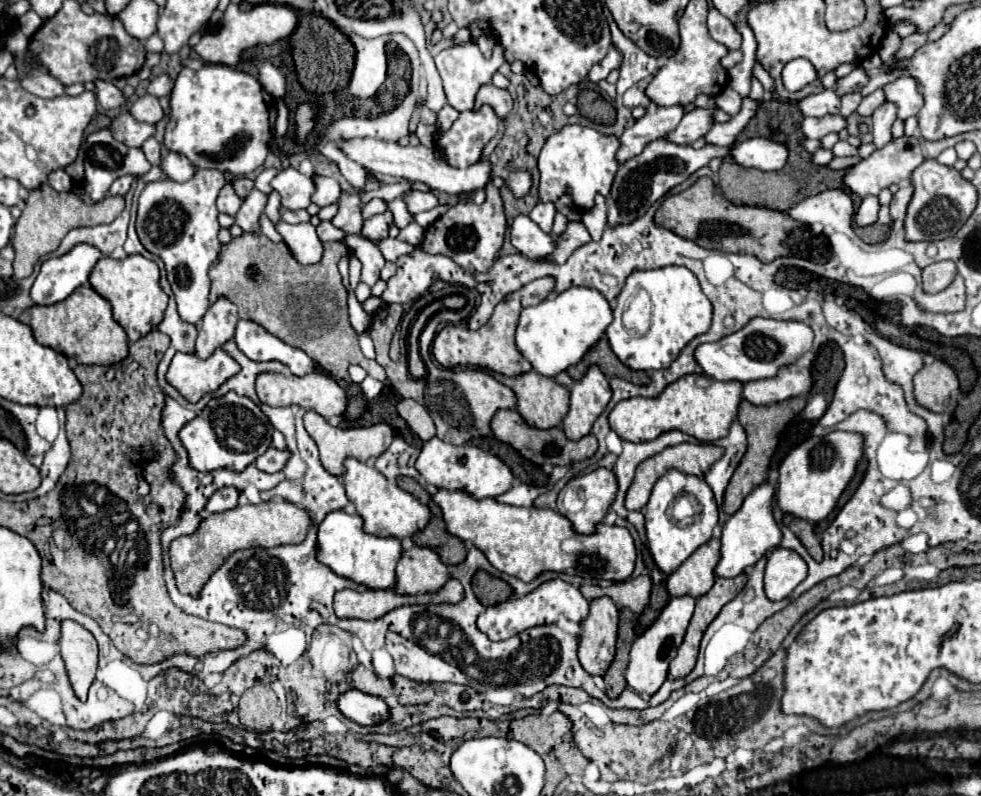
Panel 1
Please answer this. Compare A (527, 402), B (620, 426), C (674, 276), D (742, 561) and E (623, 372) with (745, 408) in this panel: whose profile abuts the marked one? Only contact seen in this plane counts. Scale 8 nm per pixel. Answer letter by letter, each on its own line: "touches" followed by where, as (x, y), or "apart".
A: apart
B: touches (738, 408)
C: apart
D: touches (746, 497)
E: apart

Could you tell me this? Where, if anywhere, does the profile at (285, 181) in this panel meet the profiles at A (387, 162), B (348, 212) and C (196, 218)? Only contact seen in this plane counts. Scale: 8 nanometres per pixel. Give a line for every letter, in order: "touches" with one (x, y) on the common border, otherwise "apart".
A: apart
B: apart
C: apart

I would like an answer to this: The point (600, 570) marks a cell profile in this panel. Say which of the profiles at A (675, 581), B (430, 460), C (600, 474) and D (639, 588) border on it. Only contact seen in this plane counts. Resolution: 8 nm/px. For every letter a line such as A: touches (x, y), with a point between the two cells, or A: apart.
A: apart
B: touches (468, 493)
C: touches (572, 524)
D: touches (622, 580)

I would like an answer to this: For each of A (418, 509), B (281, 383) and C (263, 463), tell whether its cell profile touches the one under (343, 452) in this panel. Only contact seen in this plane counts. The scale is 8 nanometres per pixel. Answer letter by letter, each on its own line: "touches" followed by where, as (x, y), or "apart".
A: touches (354, 459)
B: touches (317, 412)
C: apart

